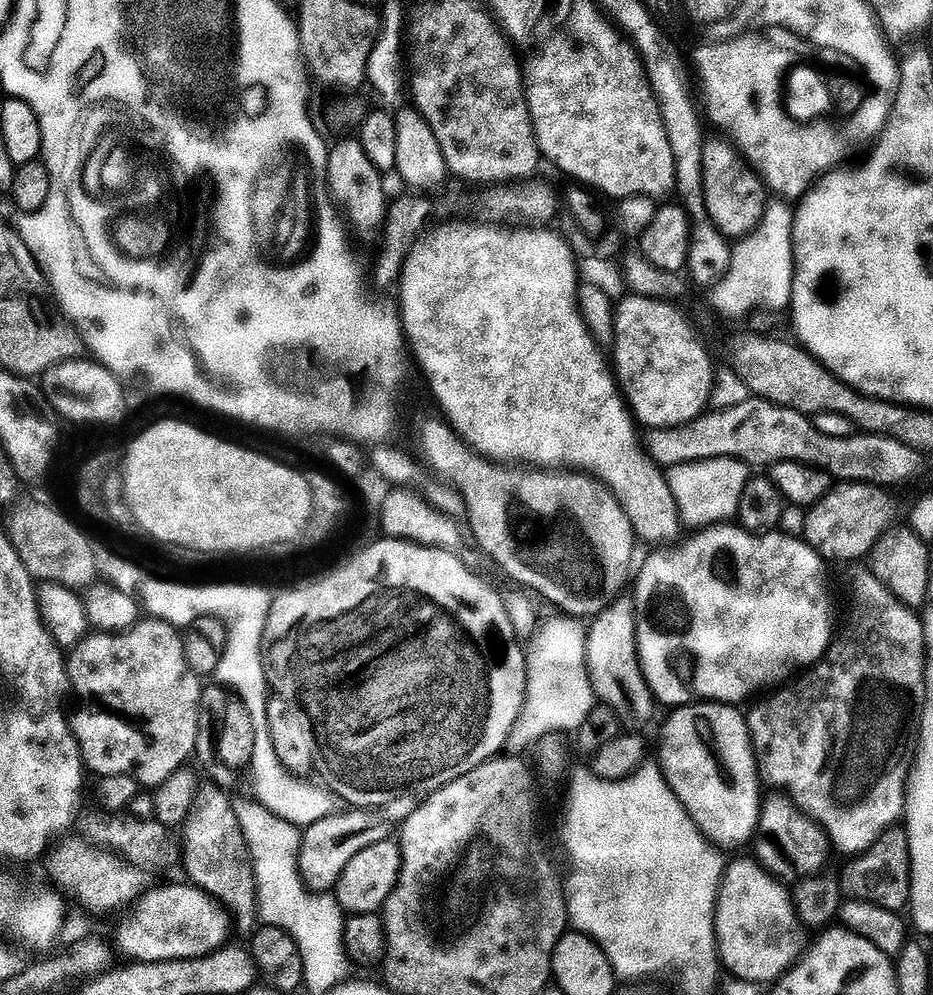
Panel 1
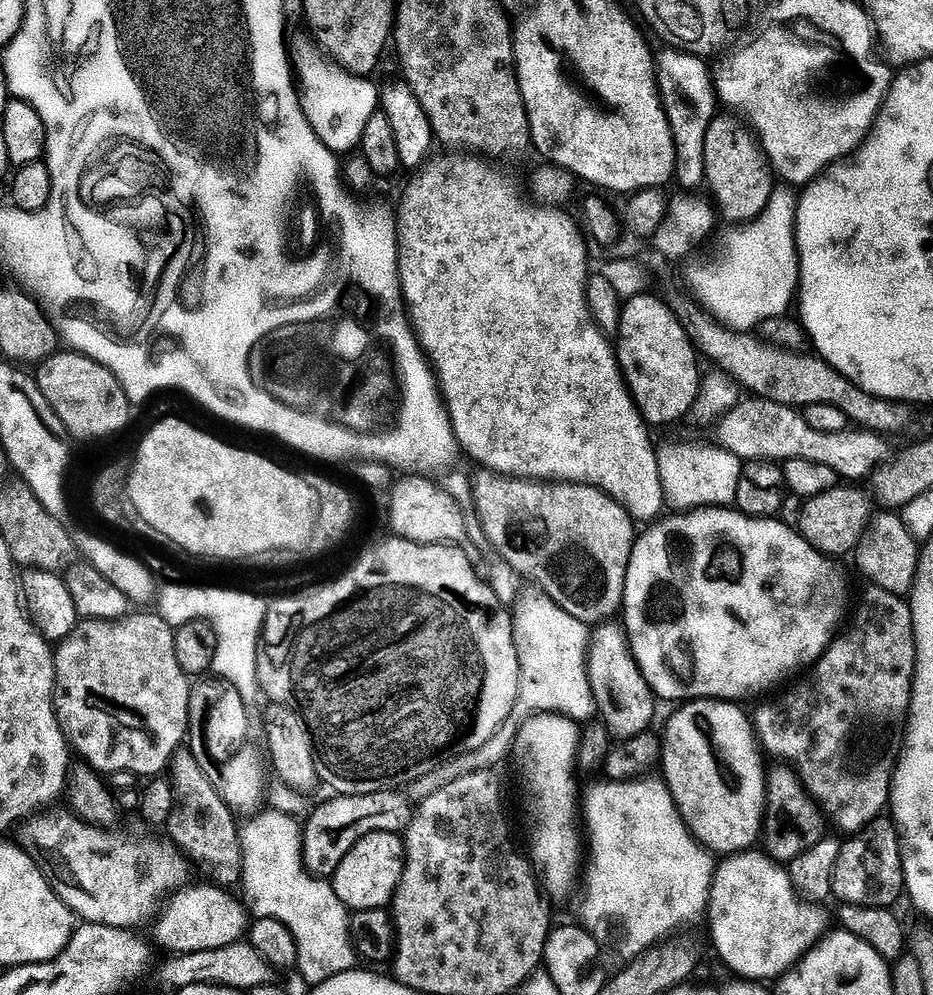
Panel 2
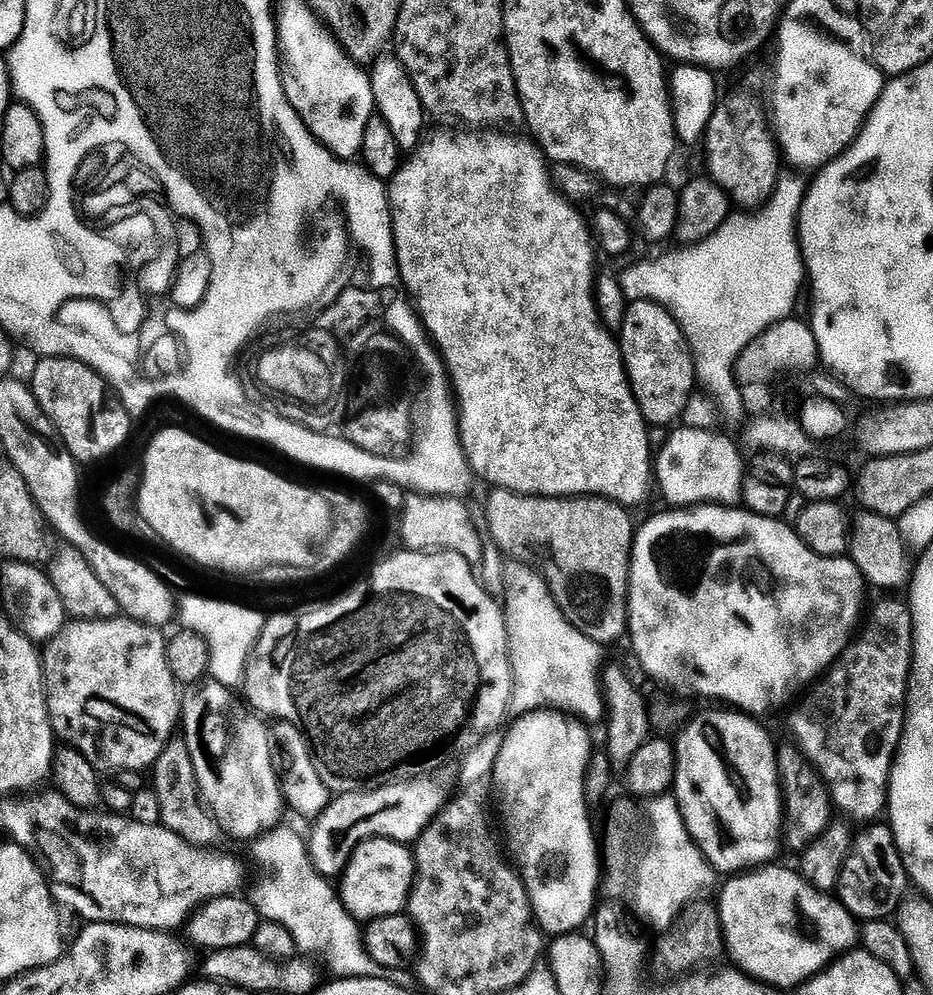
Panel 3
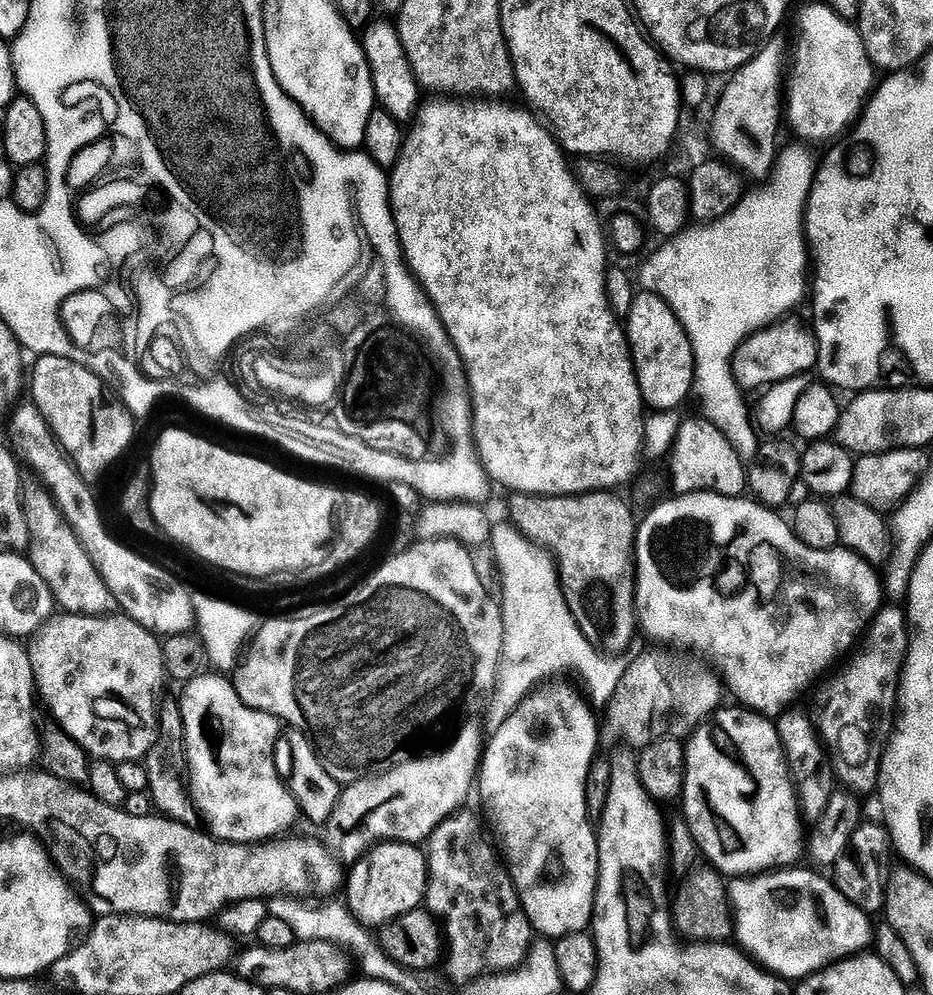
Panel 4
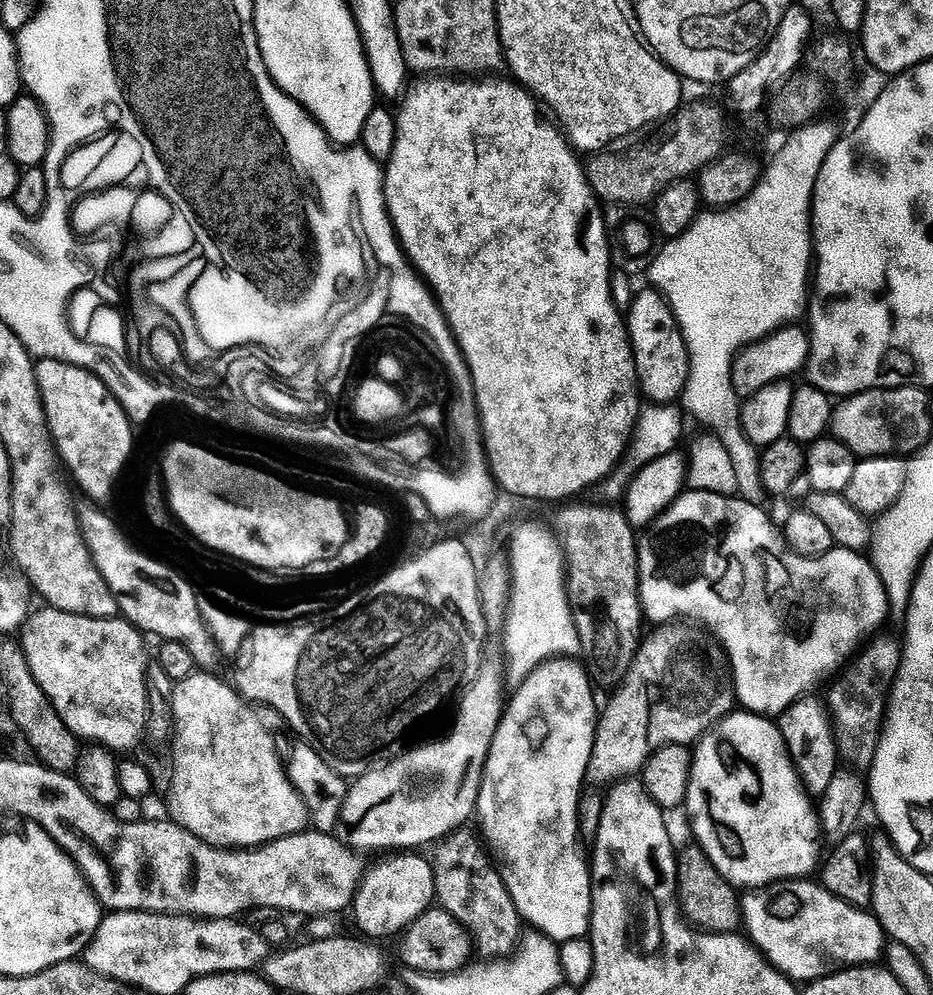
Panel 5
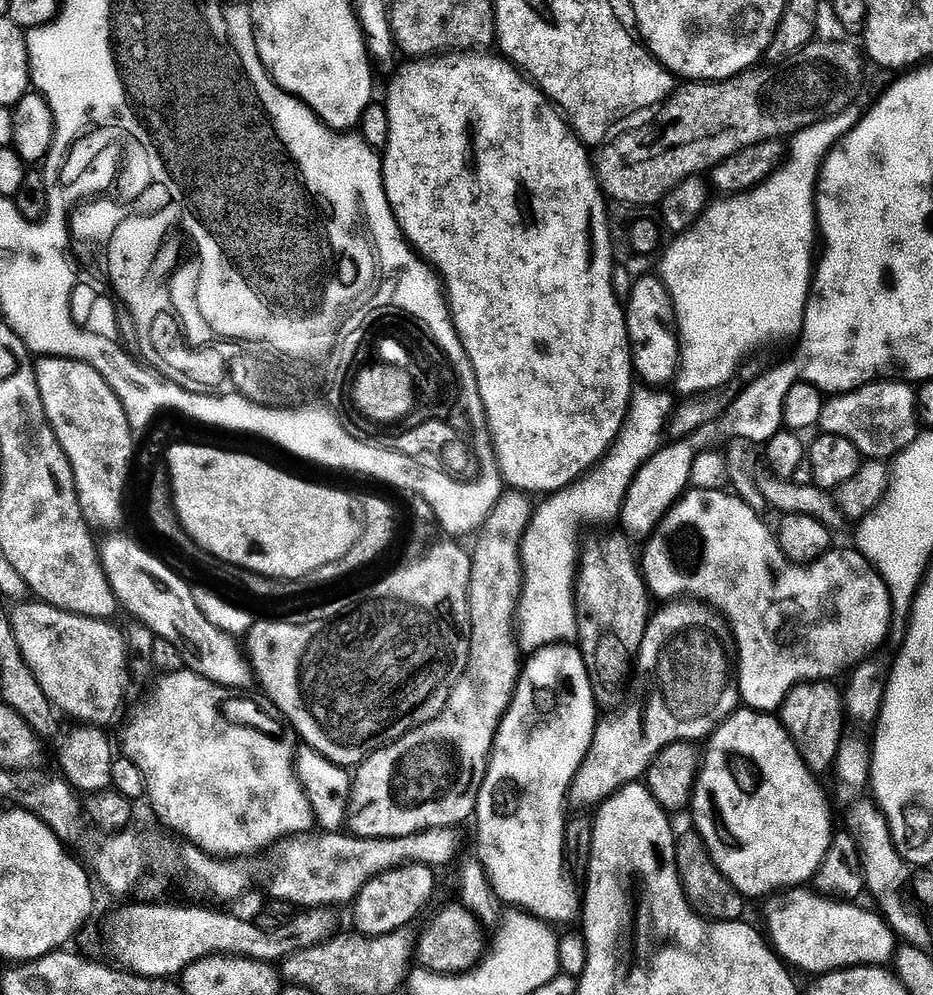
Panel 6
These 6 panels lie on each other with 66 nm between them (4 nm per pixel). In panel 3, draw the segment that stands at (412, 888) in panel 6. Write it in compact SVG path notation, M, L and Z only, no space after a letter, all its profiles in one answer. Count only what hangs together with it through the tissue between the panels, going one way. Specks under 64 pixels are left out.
M375 836L373 840L364 840L350 854L342 873L344 881L338 884L339 897L345 909L356 921L367 922L382 916L398 916L405 911L408 895L416 881L416 858L413 849L397 840L387 840L384 836Z

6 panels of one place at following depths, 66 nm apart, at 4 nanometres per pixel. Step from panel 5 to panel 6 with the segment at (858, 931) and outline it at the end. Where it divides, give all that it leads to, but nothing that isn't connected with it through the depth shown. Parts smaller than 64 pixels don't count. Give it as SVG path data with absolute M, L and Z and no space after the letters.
M808 886L785 888L767 897L763 904L764 920L768 923L767 939L776 955L793 969L827 974L841 968L893 963L898 937L879 911L867 912L864 908L856 908L860 906L855 903L821 896Z

